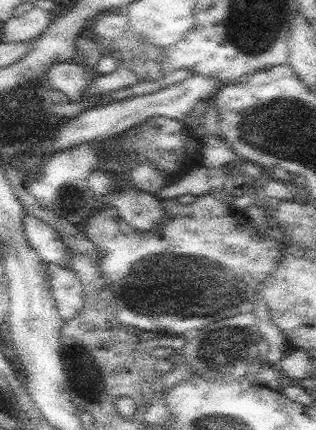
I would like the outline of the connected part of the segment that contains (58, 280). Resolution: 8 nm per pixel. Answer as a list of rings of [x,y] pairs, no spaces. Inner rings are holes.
[[[43,263],[47,266],[53,299],[60,316],[65,321],[74,318],[82,312],[85,305],[85,292],[81,278],[70,266]]]

